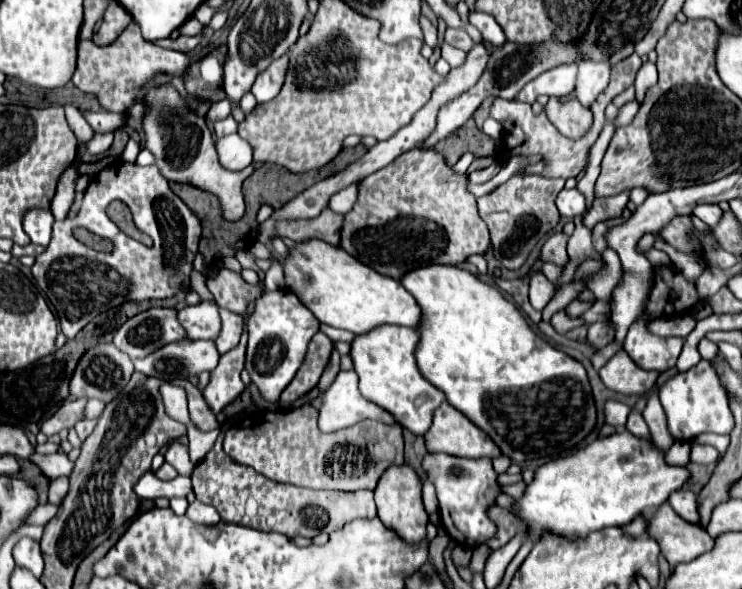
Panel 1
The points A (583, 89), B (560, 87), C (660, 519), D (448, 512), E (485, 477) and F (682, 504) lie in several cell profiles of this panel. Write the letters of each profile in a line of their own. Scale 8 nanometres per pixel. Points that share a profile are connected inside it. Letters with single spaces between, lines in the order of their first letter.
A
B
C
D E
F

